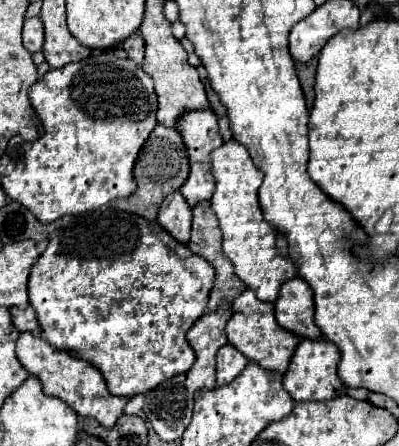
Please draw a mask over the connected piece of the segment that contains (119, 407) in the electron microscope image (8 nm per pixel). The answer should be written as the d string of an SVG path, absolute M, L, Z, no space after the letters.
M23 332L19 336L19 340L17 340L17 358L29 374L33 374L41 380L43 392L47 396L61 398L79 416L83 416L83 418L91 416L97 422L101 422L105 428L113 428L115 422L119 420L119 416L123 414L123 406L125 406L127 400L119 398L119 396L113 396L107 390L107 384L105 384L101 372L97 368L93 368L91 364L87 364L85 360L73 358L69 352L47 344L47 340L43 340L39 336L33 336L31 332Z

